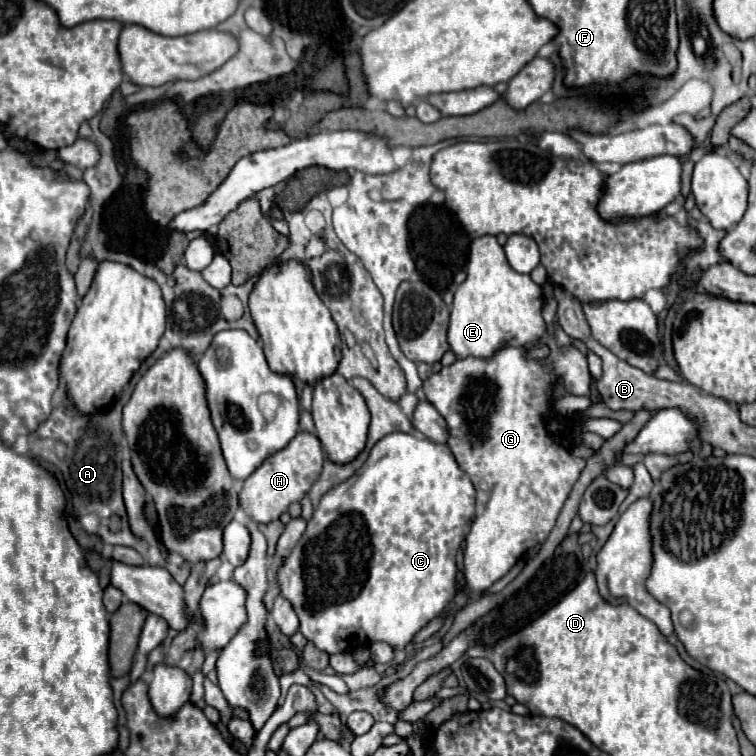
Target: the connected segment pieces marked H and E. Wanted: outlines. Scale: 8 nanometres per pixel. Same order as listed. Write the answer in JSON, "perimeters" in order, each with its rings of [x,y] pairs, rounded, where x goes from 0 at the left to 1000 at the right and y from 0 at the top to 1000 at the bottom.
{"perimeters":[[[[394,571],[392,579],[378,593],[357,603],[331,632],[320,638],[317,667],[328,680],[328,685],[347,693],[368,688],[370,680],[381,677],[381,669],[386,664],[397,664],[402,653],[413,646],[413,640],[421,635],[426,624],[426,614],[429,598],[421,577],[410,571]]],[[[635,312],[624,317],[616,362],[616,370],[601,386],[593,434],[593,452],[603,474],[648,474],[659,460],[698,455],[709,458],[701,463],[701,474],[725,471],[725,460],[712,455],[712,447],[722,439],[717,423],[717,381],[701,368],[701,362],[685,362],[672,349],[667,328],[659,323],[656,312]]]]}

